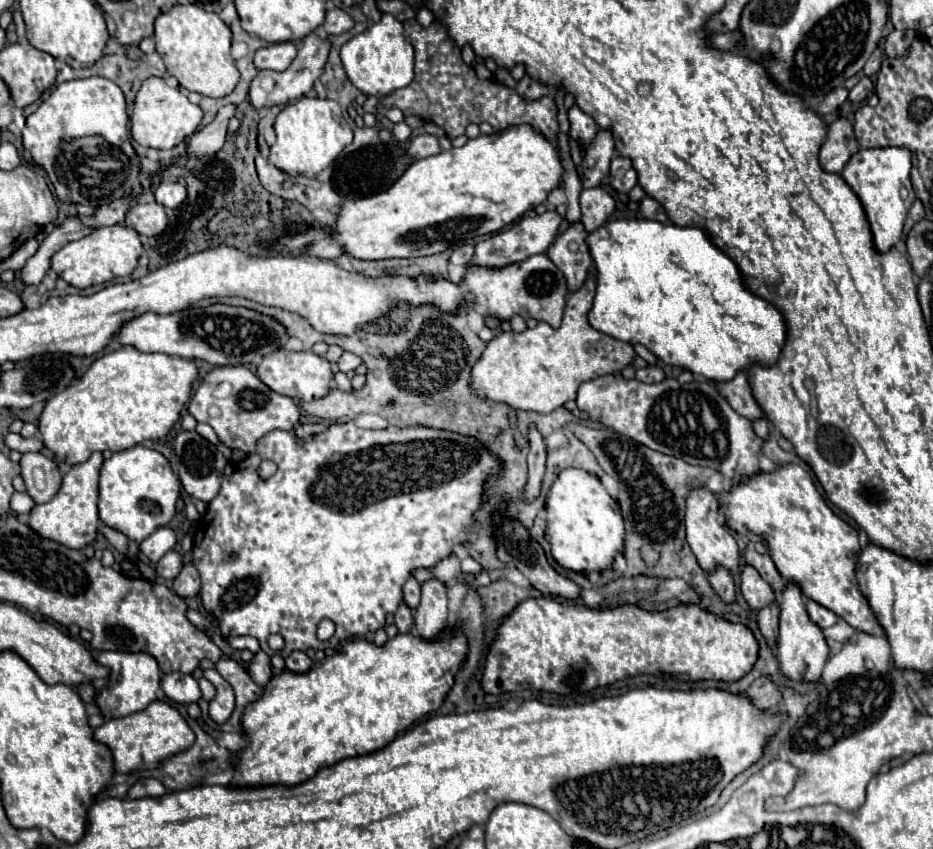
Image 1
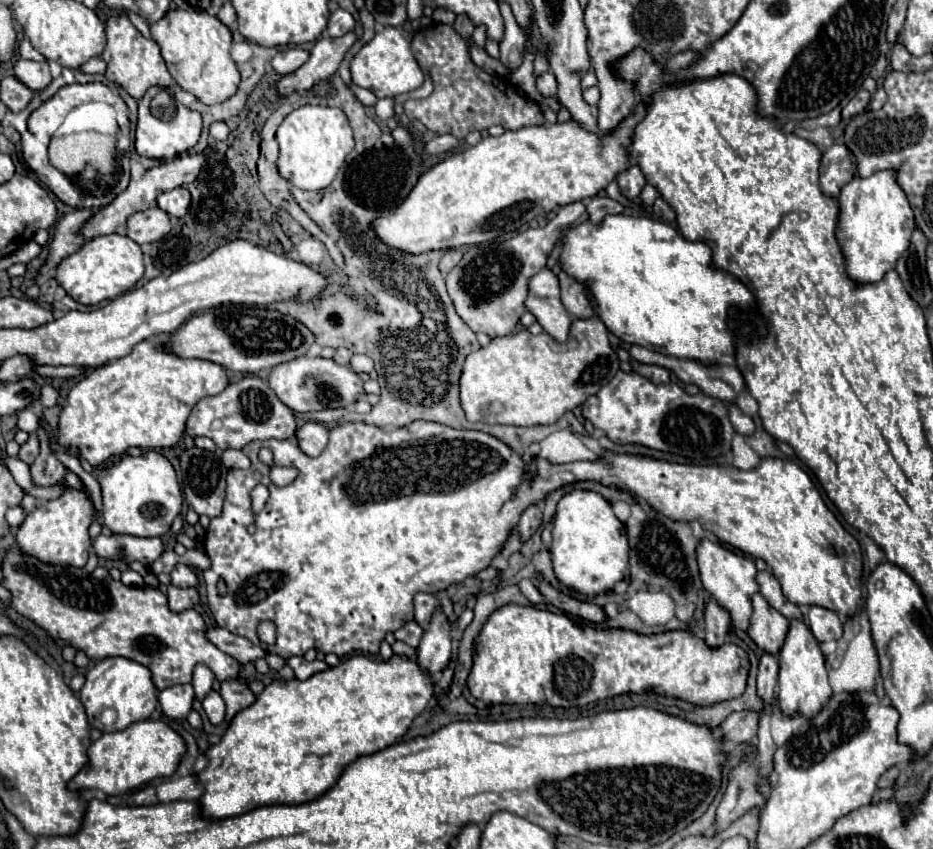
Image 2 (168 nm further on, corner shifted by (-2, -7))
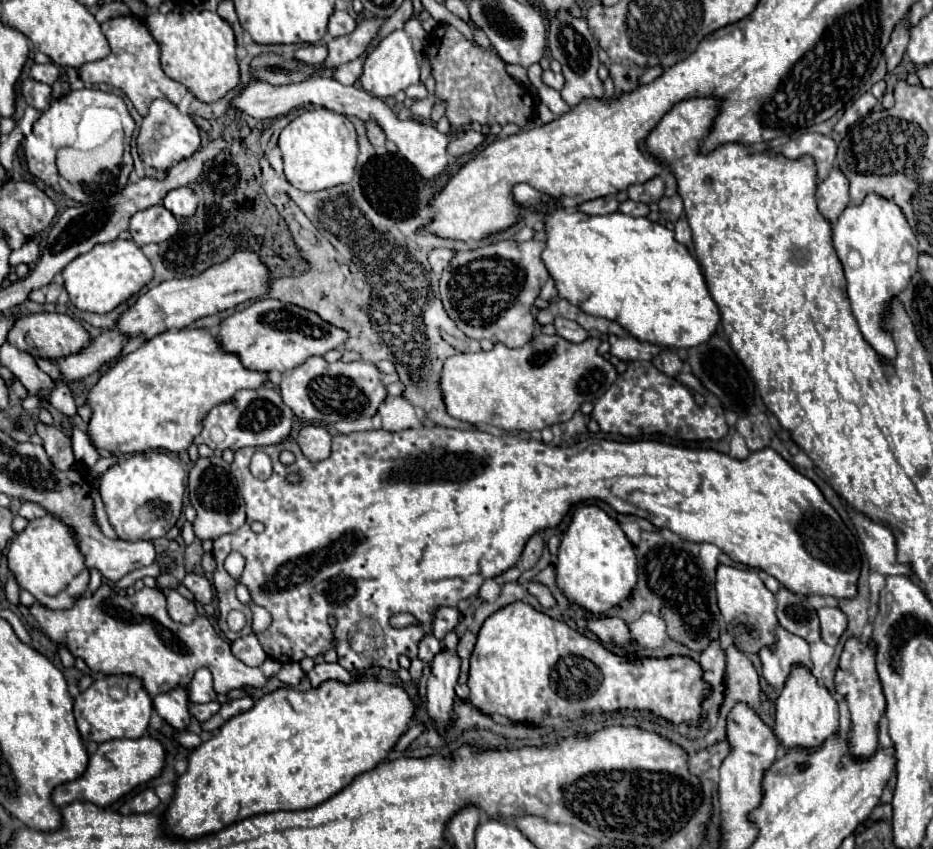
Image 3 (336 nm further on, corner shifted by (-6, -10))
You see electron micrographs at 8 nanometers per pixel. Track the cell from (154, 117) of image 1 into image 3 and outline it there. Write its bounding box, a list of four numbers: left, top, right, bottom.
[137,100,201,170]

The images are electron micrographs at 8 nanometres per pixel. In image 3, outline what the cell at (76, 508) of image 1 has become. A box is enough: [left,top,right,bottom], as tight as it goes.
[7,514,89,610]

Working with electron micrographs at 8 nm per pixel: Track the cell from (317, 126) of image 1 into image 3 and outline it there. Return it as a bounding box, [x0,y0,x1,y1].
[279,108,357,190]

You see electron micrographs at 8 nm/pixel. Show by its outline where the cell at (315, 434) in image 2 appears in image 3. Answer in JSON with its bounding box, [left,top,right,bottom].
[297,426,331,462]

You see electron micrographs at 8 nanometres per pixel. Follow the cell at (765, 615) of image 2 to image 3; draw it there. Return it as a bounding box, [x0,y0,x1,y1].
[759,628,813,690]

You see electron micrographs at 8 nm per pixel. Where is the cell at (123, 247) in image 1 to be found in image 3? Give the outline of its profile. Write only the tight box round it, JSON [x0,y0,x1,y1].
[63,240,153,314]

